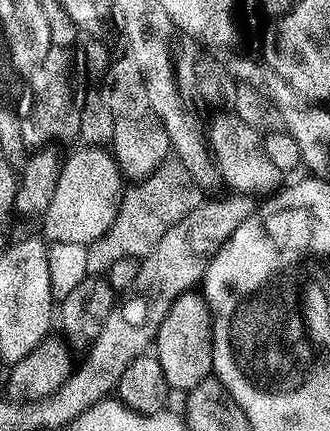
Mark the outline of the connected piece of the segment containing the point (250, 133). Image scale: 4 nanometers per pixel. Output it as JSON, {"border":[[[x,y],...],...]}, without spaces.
{"border":[[[223,112],[211,120],[211,129],[205,132],[206,147],[209,156],[215,159],[215,168],[219,176],[228,184],[230,191],[235,194],[258,197],[262,194],[271,194],[280,187],[281,173],[273,162],[269,162],[264,141],[239,116],[230,116]]]}

